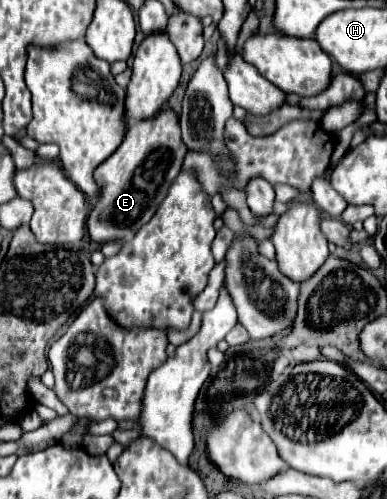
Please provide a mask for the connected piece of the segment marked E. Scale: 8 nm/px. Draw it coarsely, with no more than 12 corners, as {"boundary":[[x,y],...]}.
{"boundary":[[163,110],[131,124],[93,172],[87,232],[131,240],[179,174],[187,146]]}

